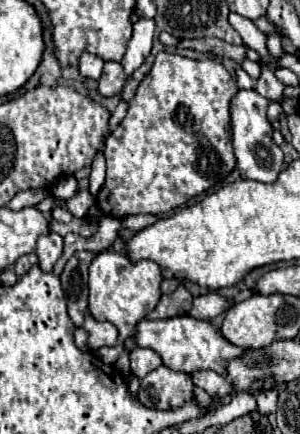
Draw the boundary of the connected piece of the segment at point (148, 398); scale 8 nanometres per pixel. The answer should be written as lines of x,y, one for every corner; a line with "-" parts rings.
159,366
141,378
139,386
139,402
147,408
169,410
179,408
187,400
193,398
193,382
185,372
169,370
167,366

